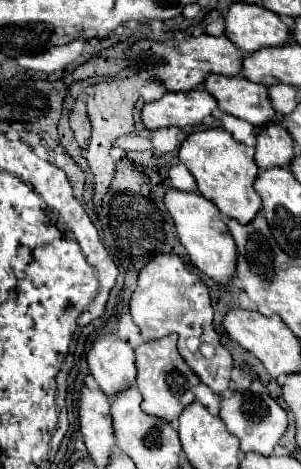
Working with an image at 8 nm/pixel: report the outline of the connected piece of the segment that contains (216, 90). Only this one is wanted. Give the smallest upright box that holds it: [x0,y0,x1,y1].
[205,75,275,127]

